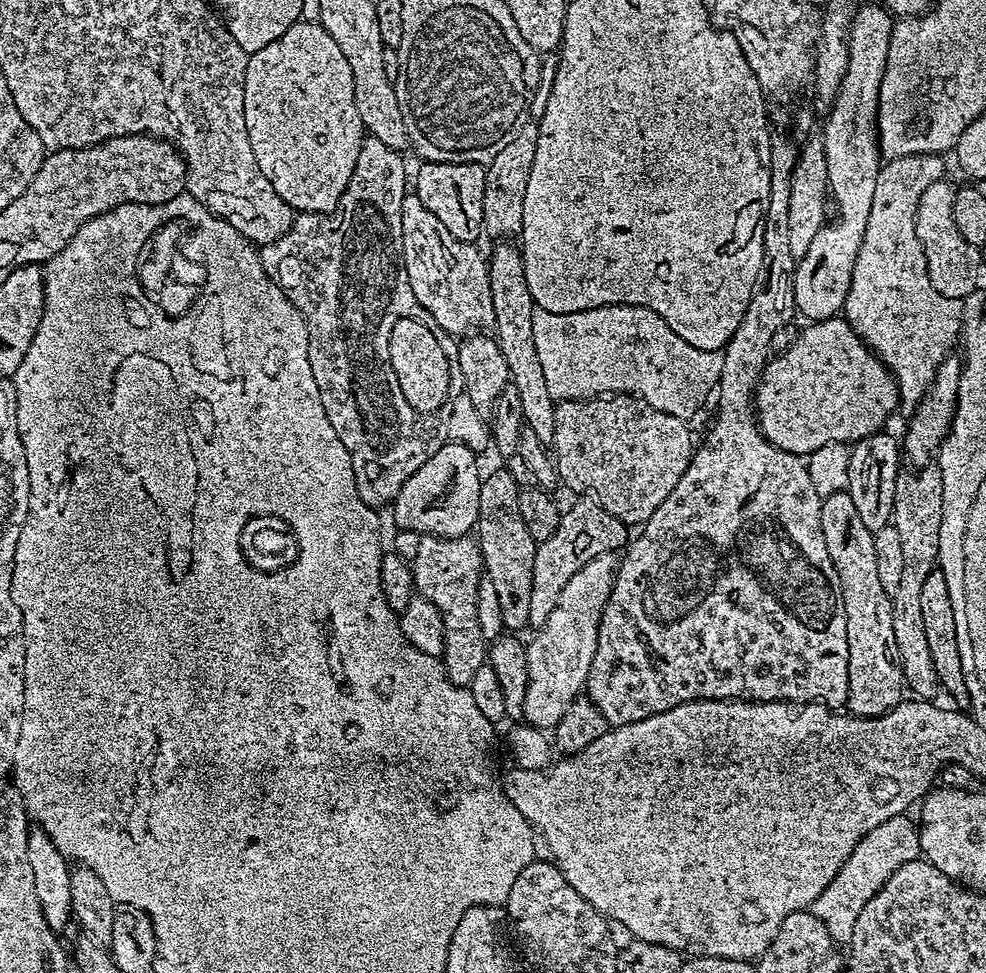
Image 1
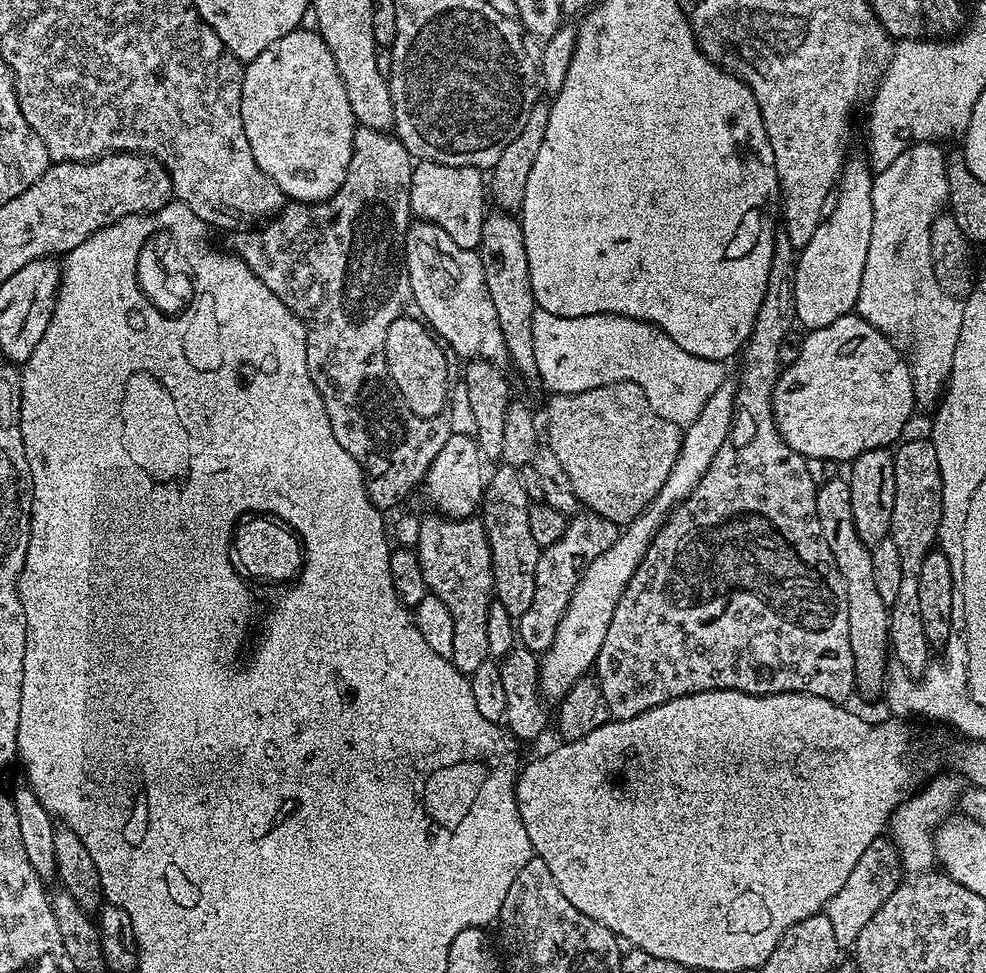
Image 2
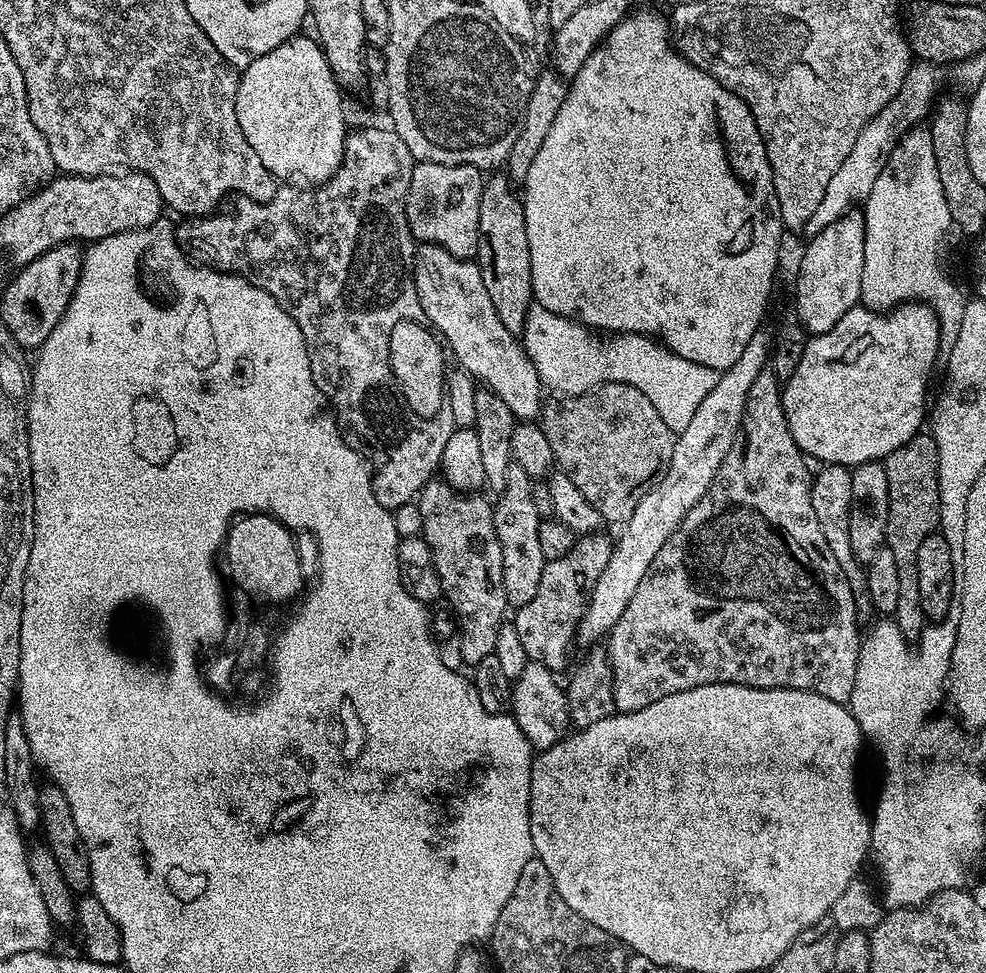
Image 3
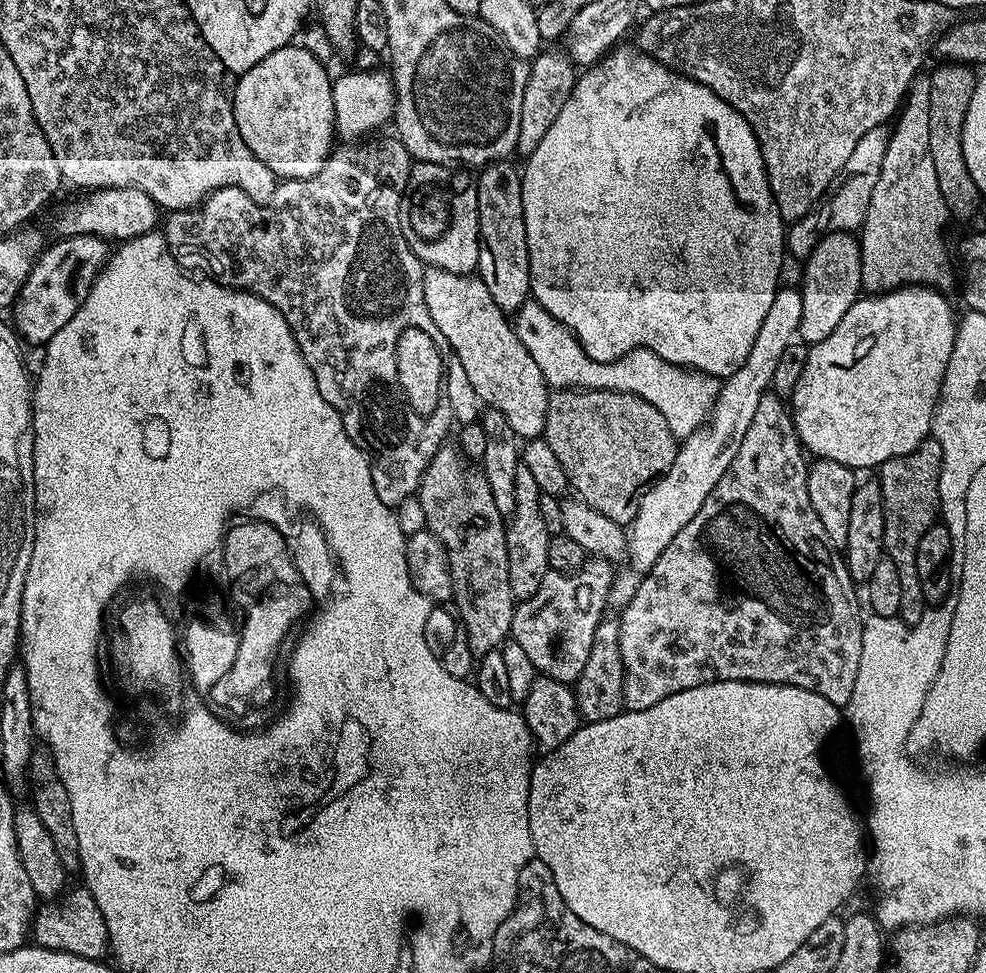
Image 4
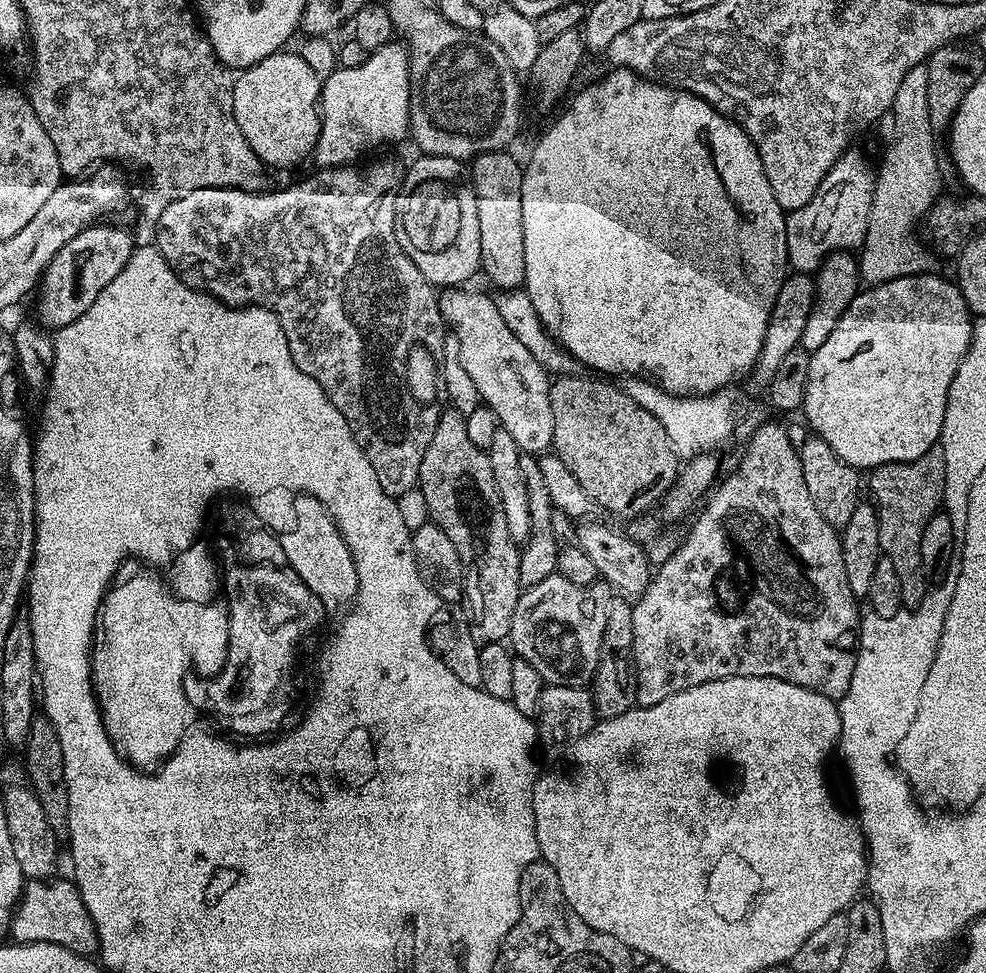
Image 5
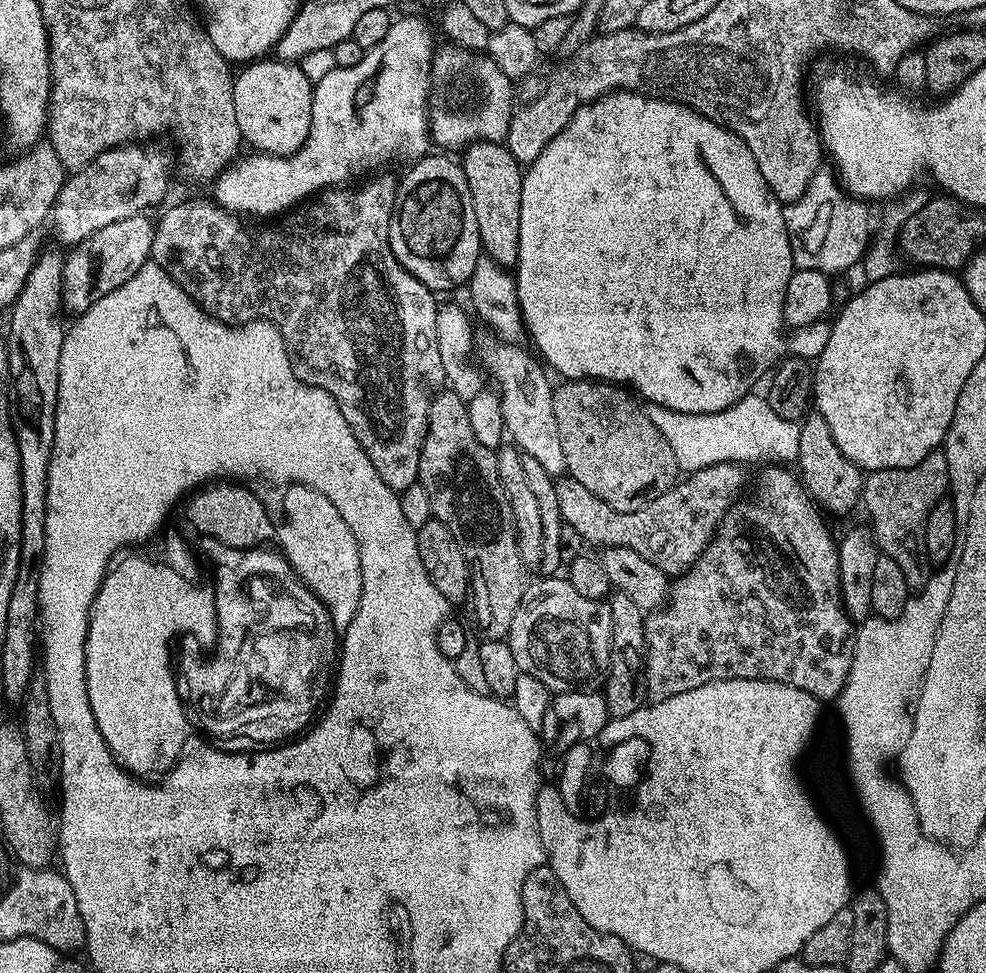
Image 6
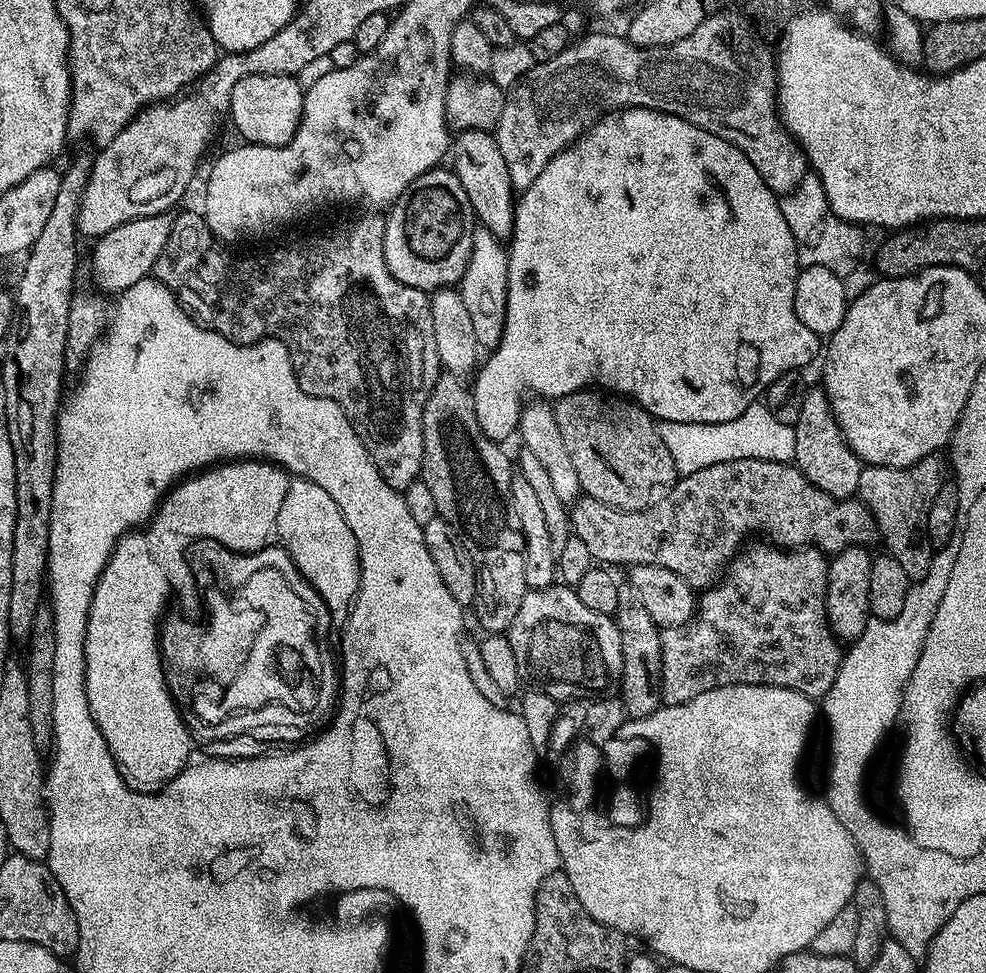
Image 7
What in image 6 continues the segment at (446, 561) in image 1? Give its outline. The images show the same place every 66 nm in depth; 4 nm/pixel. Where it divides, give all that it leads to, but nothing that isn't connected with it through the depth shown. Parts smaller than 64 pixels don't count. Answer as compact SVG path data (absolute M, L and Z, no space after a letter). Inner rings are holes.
M450 390L443 391L432 396L428 429L418 462L418 483L430 494L434 519L454 534L472 570L470 604L476 607L481 637L503 640L524 597L526 565L519 556L514 516L498 474L497 453L478 442L470 426L465 400Z

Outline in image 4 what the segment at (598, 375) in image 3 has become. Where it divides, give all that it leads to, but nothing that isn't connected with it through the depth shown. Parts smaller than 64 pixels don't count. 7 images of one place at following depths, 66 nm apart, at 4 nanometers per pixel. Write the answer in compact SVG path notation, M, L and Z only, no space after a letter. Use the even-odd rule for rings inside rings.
M531 298L525 300L514 314L514 327L522 346L530 350L530 358L534 358L538 370L542 370L544 381L553 389L605 388L615 392L633 392L635 396L650 402L650 406L654 406L654 410L666 418L666 426L670 426L678 438L700 429L700 425L712 413L720 393L721 377L707 376L705 372L694 372L691 368L679 368L649 348L635 348L614 362L594 362L594 358L582 350L575 334L564 324L559 324L538 301Z

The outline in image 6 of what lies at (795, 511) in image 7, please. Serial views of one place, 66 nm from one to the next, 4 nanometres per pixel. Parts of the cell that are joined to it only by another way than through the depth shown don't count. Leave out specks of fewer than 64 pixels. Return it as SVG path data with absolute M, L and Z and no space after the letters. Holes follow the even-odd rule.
M722 462L706 466L697 472L687 473L672 485L670 491L663 492L646 507L633 512L619 512L614 510L614 506L606 506L606 502L590 494L582 482L565 474L556 480L558 510L564 523L574 526L589 545L601 544L600 548L604 550L629 548L658 566L669 578L675 578L687 572L708 549L717 528L741 499L744 472L746 468L743 464Z

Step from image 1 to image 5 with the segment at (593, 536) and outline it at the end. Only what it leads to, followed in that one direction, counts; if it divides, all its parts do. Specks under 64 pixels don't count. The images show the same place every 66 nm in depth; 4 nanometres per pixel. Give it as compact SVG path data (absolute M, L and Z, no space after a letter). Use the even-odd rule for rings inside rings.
M559 574L547 576L533 588L524 588L514 610L510 648L519 659L530 662L538 674L542 674L545 685L554 686L588 686L600 661L602 638L606 634L606 614L610 602L614 599L612 585L605 582L589 584L588 587L574 586Z

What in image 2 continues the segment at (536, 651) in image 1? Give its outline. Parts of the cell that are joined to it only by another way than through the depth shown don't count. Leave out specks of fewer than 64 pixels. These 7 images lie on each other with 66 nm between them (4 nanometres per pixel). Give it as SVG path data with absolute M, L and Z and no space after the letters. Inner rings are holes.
M732 382L718 386L718 390L710 394L710 402L702 406L702 414L698 414L698 418L694 418L694 422L683 429L684 441L680 447L678 462L674 462L674 470L670 470L666 486L662 486L662 490L648 503L648 507L637 514L617 535L614 546L598 554L598 558L588 564L588 569L580 573L580 581L572 591L566 614L562 614L562 622L558 622L558 634L554 634L552 647L539 657L540 691L545 701L563 700L574 682L593 671L598 650L602 650L602 642L606 638L606 630L610 630L610 618L614 618L618 598L622 598L630 578L634 578L634 570L638 570L646 550L656 537L656 531L667 520L668 513L688 497L694 486L698 486L702 474L706 472L710 462L714 462L714 454L722 450L722 442L726 442L732 428L735 397L736 384Z

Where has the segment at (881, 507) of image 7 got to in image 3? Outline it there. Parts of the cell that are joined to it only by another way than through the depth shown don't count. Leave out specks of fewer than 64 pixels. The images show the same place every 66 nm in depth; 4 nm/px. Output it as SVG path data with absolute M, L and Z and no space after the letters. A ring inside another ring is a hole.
M917 434L906 442L906 446L898 446L883 461L886 470L886 483L890 486L890 514L886 522L886 547L894 554L894 563L898 565L898 606L894 613L897 633L905 641L919 640L926 627L926 617L922 610L922 602L918 598L918 546L940 527L940 499L938 498L938 450L934 438L930 434Z

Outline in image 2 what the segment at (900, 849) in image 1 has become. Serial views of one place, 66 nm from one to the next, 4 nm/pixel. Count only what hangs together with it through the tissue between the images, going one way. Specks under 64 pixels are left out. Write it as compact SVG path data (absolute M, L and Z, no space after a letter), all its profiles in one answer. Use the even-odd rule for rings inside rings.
M881 836L866 848L865 853L858 858L858 863L848 878L833 898L830 898L824 907L824 915L830 920L834 936L842 948L849 947L855 943L856 937L862 932L878 907L889 898L897 886L902 882L900 874L901 864L899 862L899 849L892 843L891 839Z

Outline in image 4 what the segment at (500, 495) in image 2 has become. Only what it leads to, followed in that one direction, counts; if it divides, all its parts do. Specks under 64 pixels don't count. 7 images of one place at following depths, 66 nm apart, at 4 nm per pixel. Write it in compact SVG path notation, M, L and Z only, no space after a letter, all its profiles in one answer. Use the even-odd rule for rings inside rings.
M523 462L517 466L514 477L514 510L506 527L506 548L510 562L510 590L513 600L529 600L538 594L538 586L542 586L542 578L550 570L548 567L548 541L550 535L544 522L542 522L539 496L541 490L538 482L534 482L530 470L526 470Z

